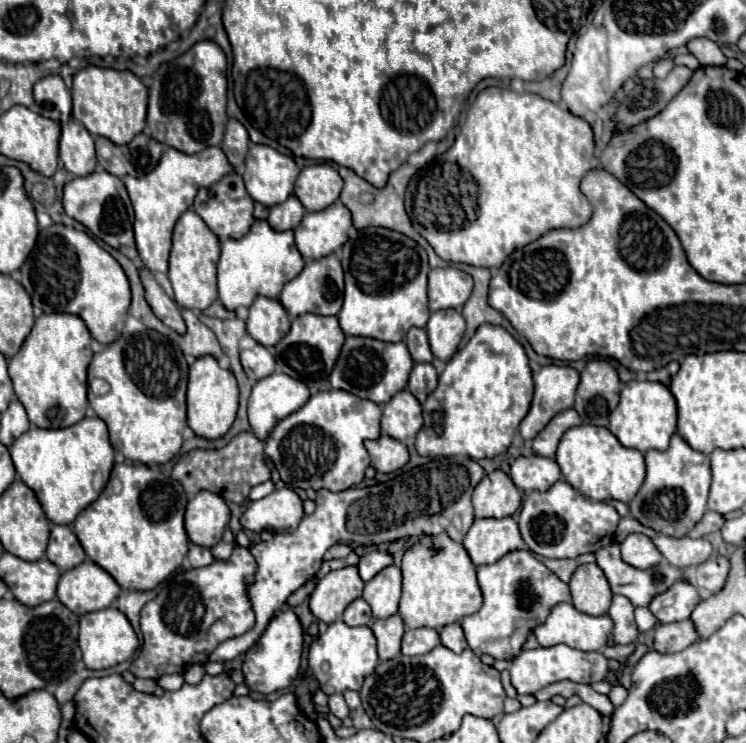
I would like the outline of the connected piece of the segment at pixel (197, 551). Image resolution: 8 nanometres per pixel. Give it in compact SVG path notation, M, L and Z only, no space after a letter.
M192 545L190 551L188 551L188 561L190 561L192 567L206 567L206 565L214 563L214 557L212 557L212 551L210 549Z

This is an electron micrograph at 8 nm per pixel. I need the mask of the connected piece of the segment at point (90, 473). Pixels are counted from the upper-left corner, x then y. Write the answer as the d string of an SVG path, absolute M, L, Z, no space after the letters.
M84 417L66 429L30 427L10 447L10 455L20 479L38 495L46 517L56 525L72 525L76 515L88 507L108 483L114 451L108 441L106 423L98 417Z

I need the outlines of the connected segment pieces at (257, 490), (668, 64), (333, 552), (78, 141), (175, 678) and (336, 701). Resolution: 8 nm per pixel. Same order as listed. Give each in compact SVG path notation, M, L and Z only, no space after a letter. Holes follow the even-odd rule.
M266 481L266 483L260 483L260 485L256 485L256 487L250 491L248 499L262 499L262 497L270 495L272 491L274 491L274 485L272 485L272 481ZM266 489L268 489L268 491L266 491Z
M660 59L660 61L656 61L654 63L654 77L666 77L670 71L672 71L672 67L674 67L674 59Z
M332 545L332 547L326 551L324 559L326 559L326 561L330 561L330 559L344 559L350 551L352 551L352 549L350 549L348 545Z
M70 121L66 127L62 127L60 161L64 163L66 171L76 177L90 175L96 169L94 139L86 127L82 127L82 123Z
M167 674L157 680L158 685L164 690L175 691L185 683L183 675Z
M330 695L330 699L328 699L328 709L330 709L332 715L336 715L336 717L340 717L340 719L348 717L348 705L346 705L346 701L344 701L342 695Z

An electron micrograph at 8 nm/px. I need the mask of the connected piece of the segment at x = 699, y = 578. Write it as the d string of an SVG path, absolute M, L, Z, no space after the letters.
M726 557L708 559L696 567L694 581L700 589L706 589L708 593L718 593L718 591L722 591L724 583L726 583L728 571L730 571L730 563Z

